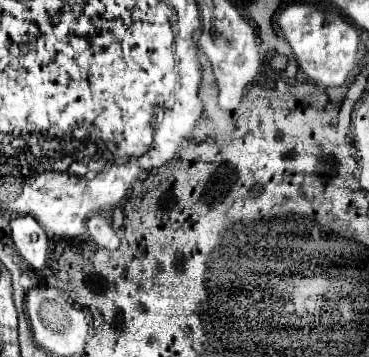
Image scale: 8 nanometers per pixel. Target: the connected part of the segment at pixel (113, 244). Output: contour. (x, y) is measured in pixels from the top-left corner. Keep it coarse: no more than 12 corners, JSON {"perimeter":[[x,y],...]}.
{"perimeter":[[105,216],[87,222],[91,240],[105,250],[119,248],[119,236]]}

